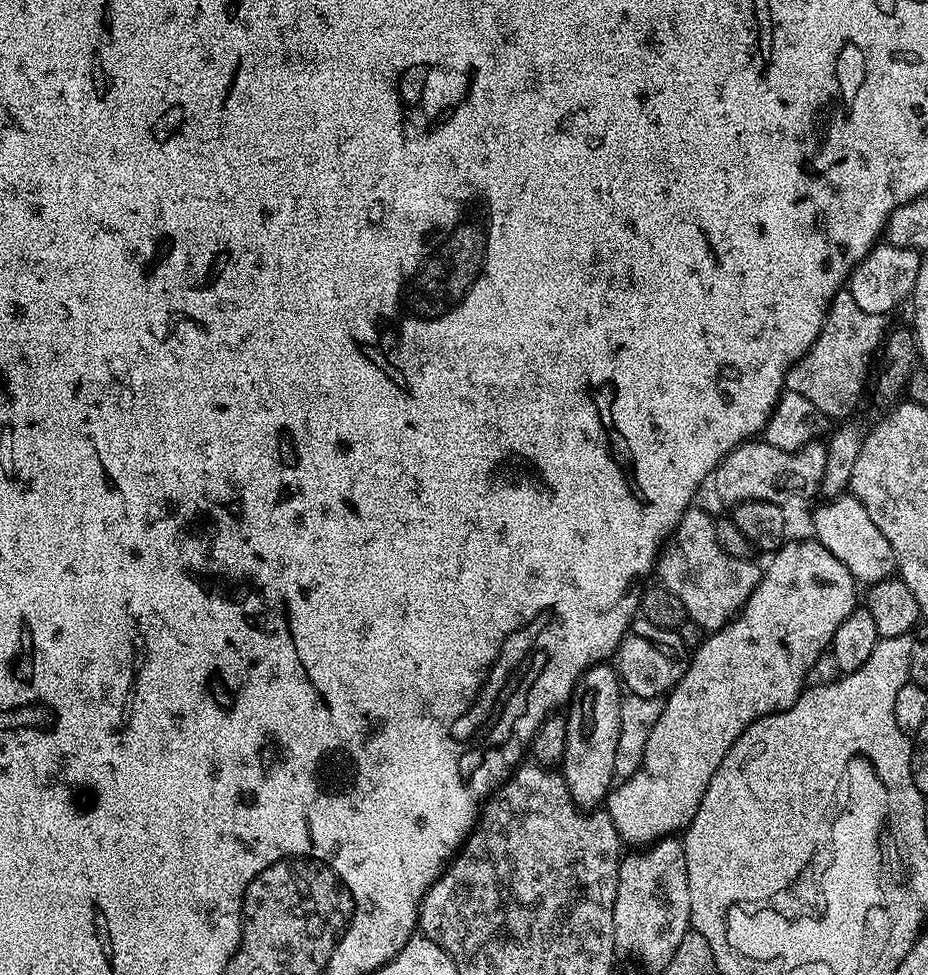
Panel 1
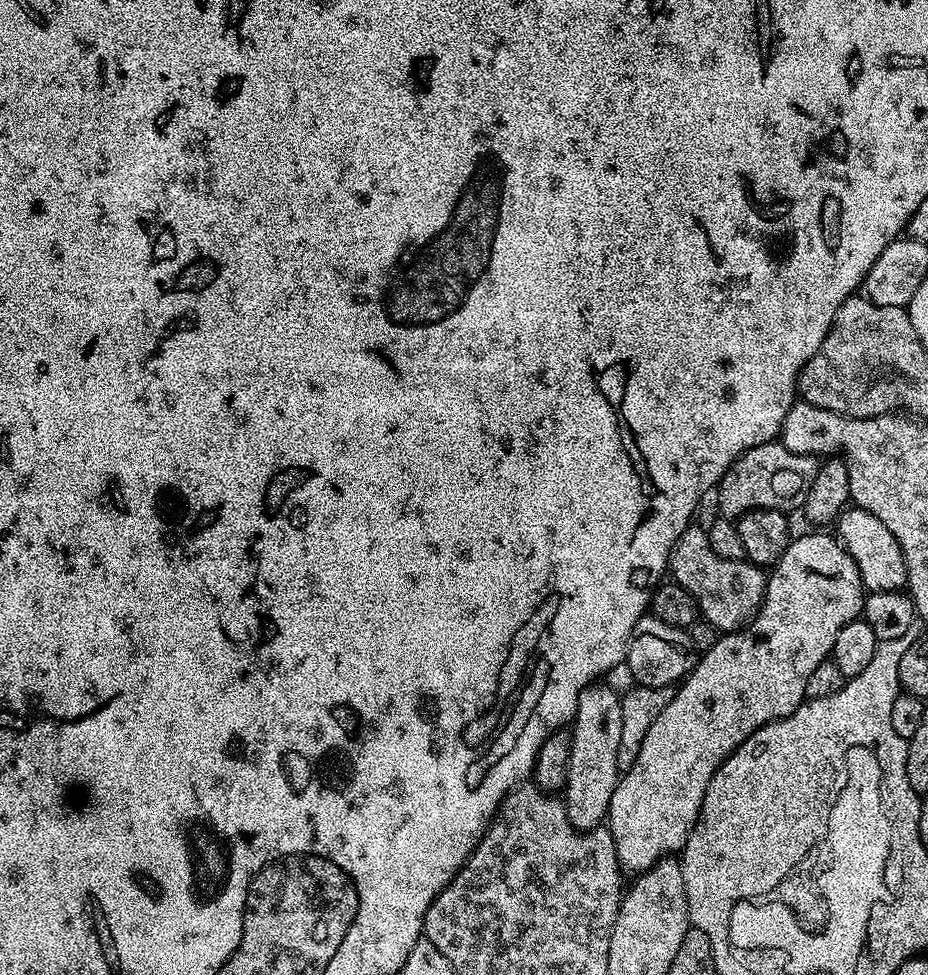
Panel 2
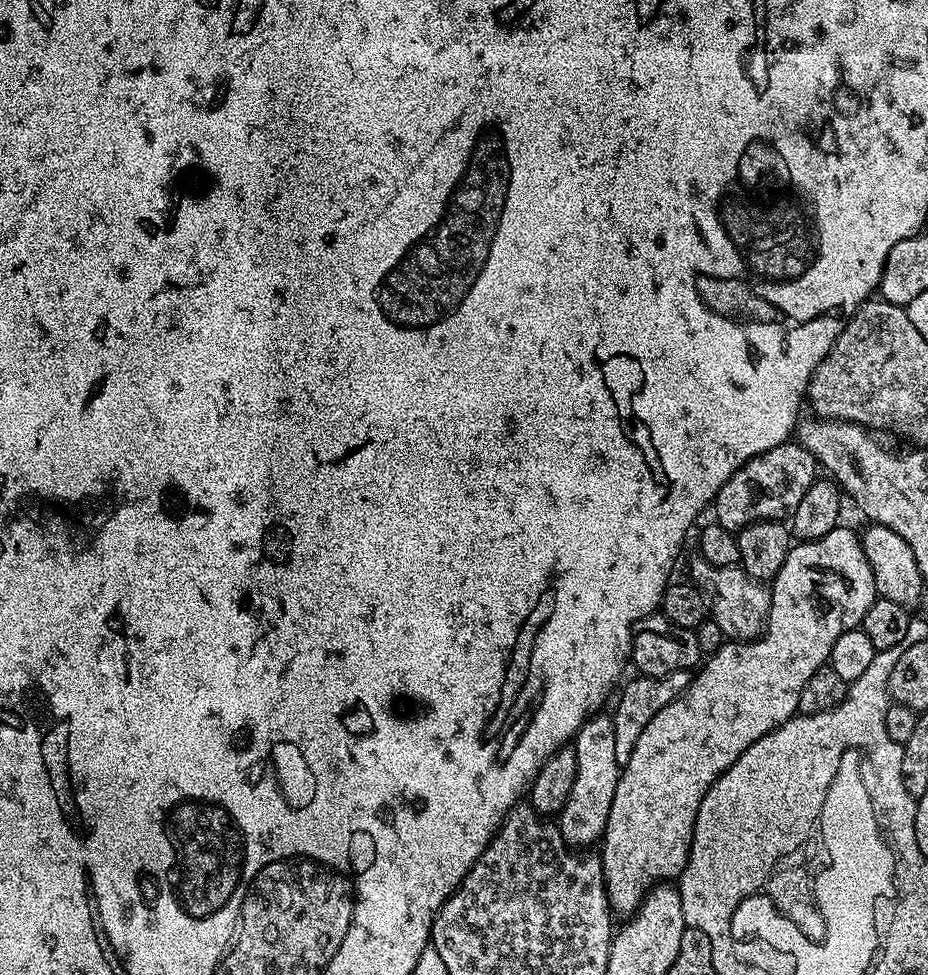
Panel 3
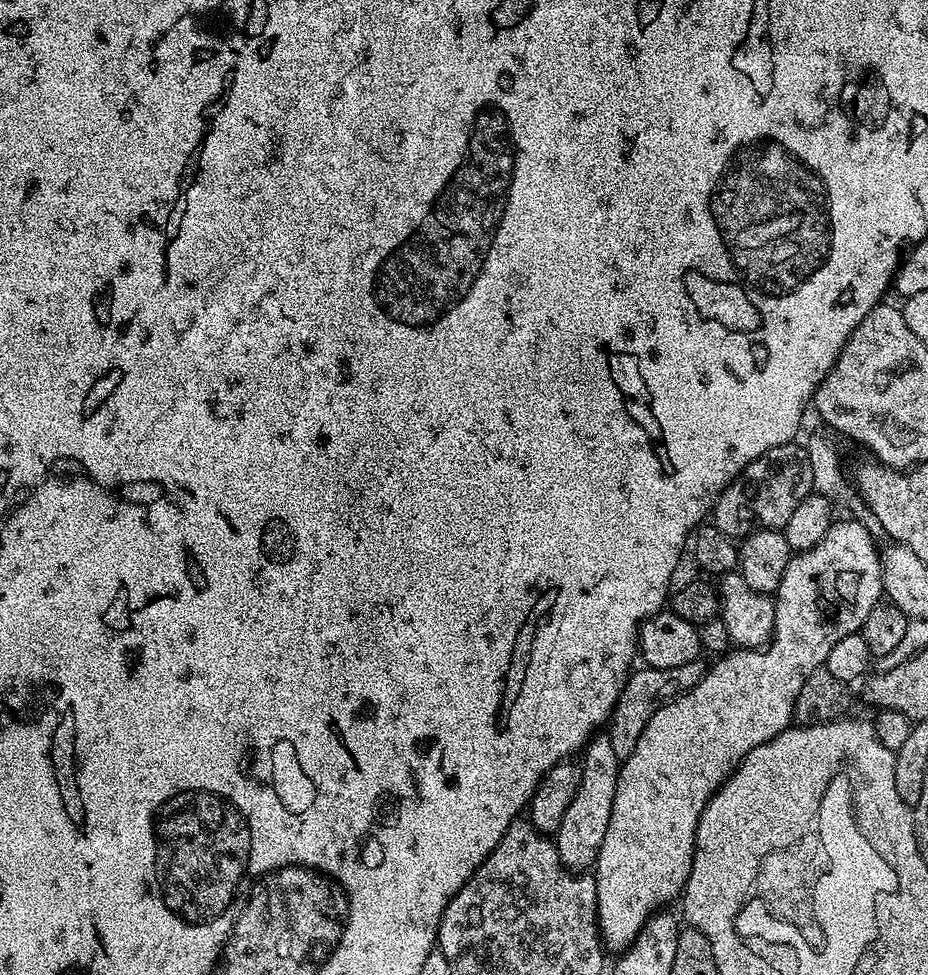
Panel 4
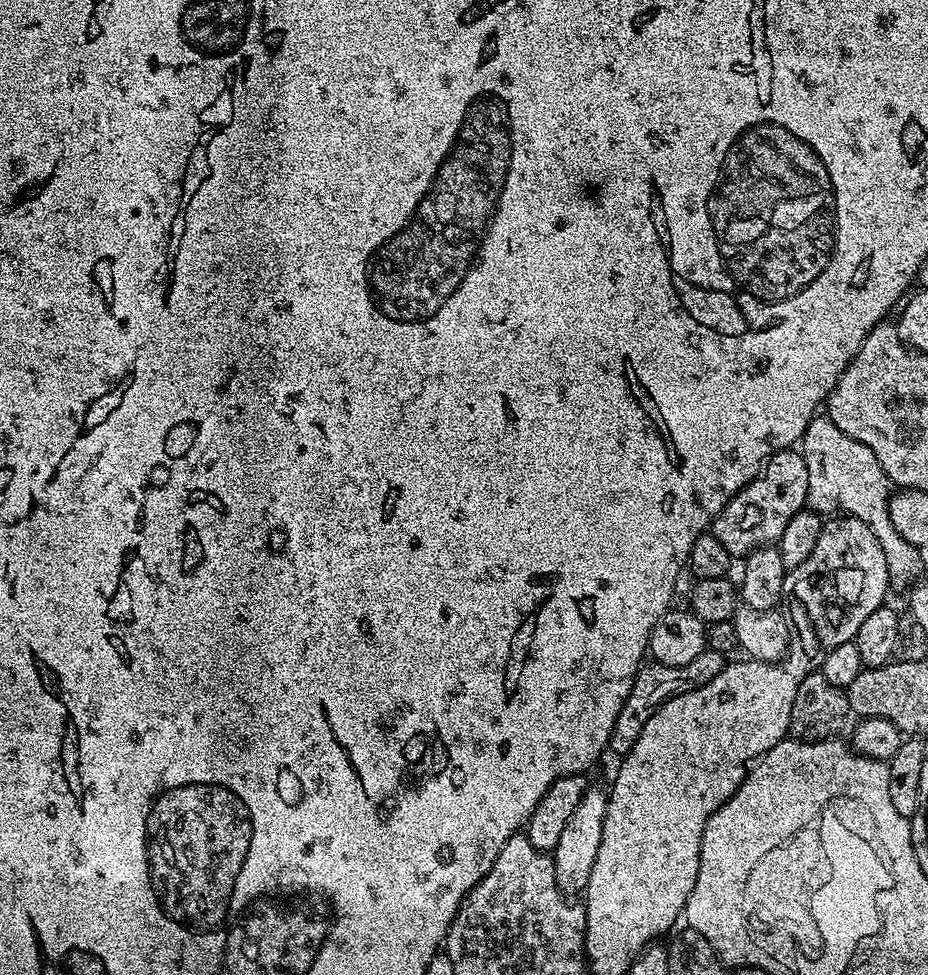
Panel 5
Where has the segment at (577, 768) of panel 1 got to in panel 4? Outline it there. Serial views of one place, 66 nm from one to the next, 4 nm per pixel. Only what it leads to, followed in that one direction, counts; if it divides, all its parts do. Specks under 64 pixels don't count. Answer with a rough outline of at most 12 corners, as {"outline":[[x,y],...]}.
{"outline":[[606,734],[582,749],[582,782],[554,834],[572,872],[595,865],[621,760]]}

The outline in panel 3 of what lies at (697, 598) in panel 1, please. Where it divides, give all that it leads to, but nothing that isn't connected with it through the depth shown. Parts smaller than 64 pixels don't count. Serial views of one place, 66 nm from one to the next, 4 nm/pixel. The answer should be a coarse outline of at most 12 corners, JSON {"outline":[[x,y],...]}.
{"outline":[[699,558],[691,579],[732,642],[757,639],[769,585]]}

